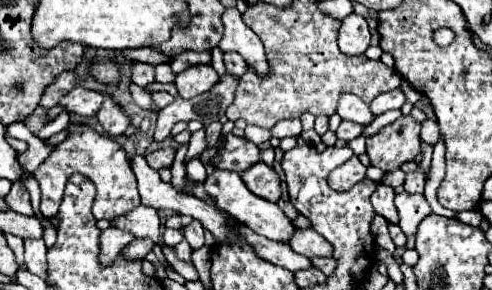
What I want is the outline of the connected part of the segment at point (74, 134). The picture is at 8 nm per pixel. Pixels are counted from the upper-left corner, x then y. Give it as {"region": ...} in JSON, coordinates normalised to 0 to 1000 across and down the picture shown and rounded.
{"region":[[[138,431],[138,479],[126,486],[110,528],[73,583],[69,610],[81,631],[85,652],[85,700],[81,700],[81,728],[89,748],[114,748],[118,714],[126,700],[130,652],[138,617],[150,597],[167,597],[175,603],[191,645],[195,645],[195,679],[191,679],[191,707],[187,707],[187,734],[195,755],[232,755],[244,741],[264,734],[272,714],[285,707],[285,672],[276,652],[276,610],[264,583],[264,548],[256,541],[252,514],[220,479],[207,459],[195,459],[171,431]]]}

